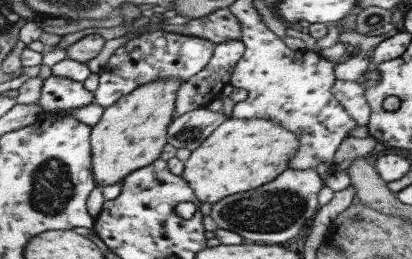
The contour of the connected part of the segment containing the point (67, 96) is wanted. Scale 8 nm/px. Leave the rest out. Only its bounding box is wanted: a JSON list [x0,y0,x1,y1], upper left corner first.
[38,76,92,114]

